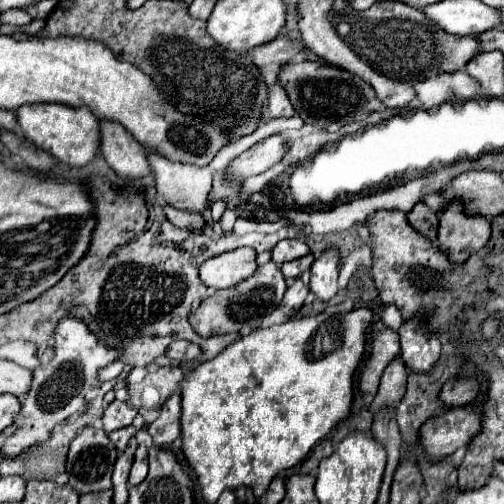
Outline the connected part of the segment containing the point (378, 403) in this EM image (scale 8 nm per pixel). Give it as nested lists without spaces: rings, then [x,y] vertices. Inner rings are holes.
[[[397,357],[389,367],[385,369],[379,385],[379,393],[375,395],[371,403],[371,411],[377,411],[377,407],[397,407],[397,401],[401,395],[405,395],[405,383],[407,383],[407,369],[401,357]]]

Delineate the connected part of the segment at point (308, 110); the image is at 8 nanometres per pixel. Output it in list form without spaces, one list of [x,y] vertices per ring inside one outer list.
[[[301,61],[301,63],[289,63],[281,69],[283,69],[279,71],[281,85],[285,87],[297,115],[301,115],[305,123],[333,121],[333,123],[349,125],[369,115],[373,111],[373,103],[377,101],[377,95],[373,87],[369,87],[369,83],[365,83],[361,77],[351,75],[349,71],[343,71],[339,67]]]

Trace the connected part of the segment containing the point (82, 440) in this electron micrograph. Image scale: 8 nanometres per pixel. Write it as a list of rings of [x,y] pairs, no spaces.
[[[83,427],[71,441],[67,455],[69,483],[77,493],[111,489],[111,473],[117,459],[117,449],[107,433],[95,427]]]

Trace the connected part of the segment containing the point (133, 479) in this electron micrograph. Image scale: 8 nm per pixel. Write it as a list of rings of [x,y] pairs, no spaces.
[[[139,445],[137,447],[137,453],[135,453],[135,463],[131,467],[129,485],[139,485],[147,477],[147,469],[149,469],[149,463],[147,463],[147,447],[145,445]]]

